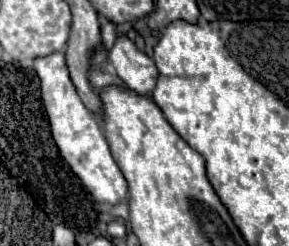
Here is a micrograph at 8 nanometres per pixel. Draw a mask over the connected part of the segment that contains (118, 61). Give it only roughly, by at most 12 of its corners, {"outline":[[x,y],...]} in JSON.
{"outline":[[120,34],[108,52],[118,78],[150,94],[158,70],[136,44]]}

